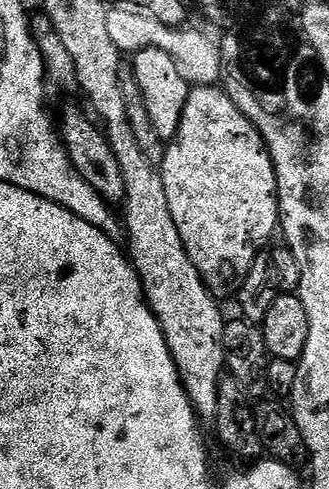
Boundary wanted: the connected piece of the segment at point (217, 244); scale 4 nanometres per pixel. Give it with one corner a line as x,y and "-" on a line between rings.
202,85
189,92
186,111
182,111
182,123
176,136
167,142
163,153
164,162
159,162
158,168
166,191
166,203
170,203
170,215
174,219
174,227
178,227
178,235
182,235
190,263
198,267
198,275
217,298
239,294
246,275
250,275
254,259
265,252
267,245
264,244
275,233
277,236
280,220
276,172
260,133
250,119
238,111
223,88

